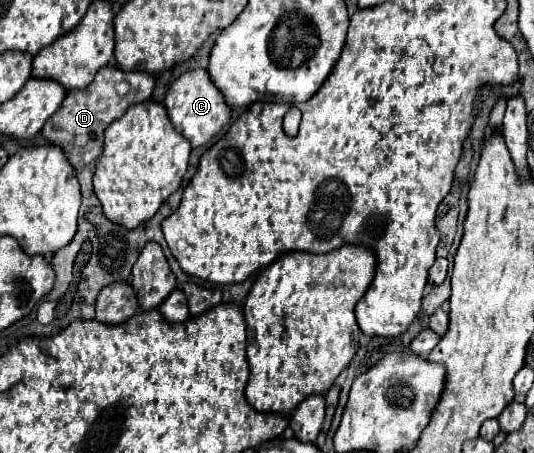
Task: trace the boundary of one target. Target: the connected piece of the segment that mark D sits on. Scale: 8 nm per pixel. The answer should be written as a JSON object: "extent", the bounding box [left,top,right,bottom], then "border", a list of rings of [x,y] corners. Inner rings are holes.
{"extent":[42,65,154,167],"border":[[[106,65],[102,67],[94,81],[84,89],[68,91],[58,113],[54,113],[46,125],[42,127],[42,135],[54,143],[60,145],[66,151],[66,157],[72,161],[74,167],[88,165],[90,161],[98,159],[102,155],[102,141],[104,141],[104,129],[118,119],[126,109],[134,103],[146,101],[152,95],[154,89],[154,75],[148,71],[122,71],[120,67]],[[118,83],[128,83],[126,93],[118,91]]]}

